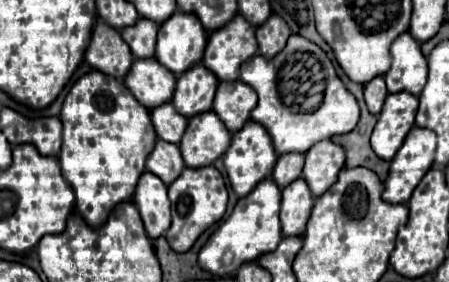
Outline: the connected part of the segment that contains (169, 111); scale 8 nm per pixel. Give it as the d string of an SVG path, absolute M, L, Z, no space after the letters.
M170 102L154 108L150 116L152 116L152 124L156 128L158 138L162 138L166 142L174 142L174 144L178 144L182 140L188 120L182 114L176 114L176 110Z

